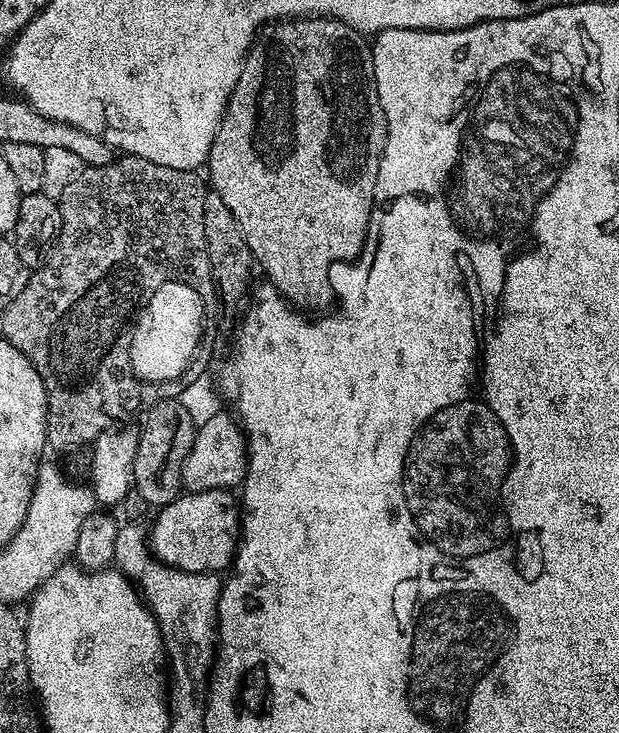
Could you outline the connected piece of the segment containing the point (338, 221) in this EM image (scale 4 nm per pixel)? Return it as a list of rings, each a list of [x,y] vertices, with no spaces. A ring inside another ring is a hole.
[[[309,16],[307,18],[285,18],[277,20],[270,24],[265,24],[260,29],[252,45],[248,47],[248,52],[244,55],[244,65],[240,68],[240,77],[234,86],[234,90],[228,99],[228,105],[224,111],[222,122],[216,131],[216,137],[212,143],[212,149],[206,161],[207,179],[210,181],[211,191],[216,192],[222,201],[226,202],[227,209],[233,214],[238,226],[241,228],[242,234],[245,236],[246,246],[252,252],[253,261],[265,272],[267,283],[272,284],[280,292],[280,295],[288,301],[289,305],[295,306],[297,309],[303,310],[308,314],[316,314],[319,308],[324,308],[328,303],[333,303],[334,293],[332,291],[332,283],[330,282],[330,266],[341,262],[352,262],[363,253],[364,244],[370,238],[370,229],[372,226],[372,207],[374,206],[374,194],[376,193],[376,183],[378,182],[378,166],[382,162],[382,154],[386,146],[386,138],[388,137],[388,127],[386,126],[386,118],[382,110],[382,102],[378,98],[378,86],[374,82],[374,62],[372,61],[372,45],[366,39],[365,33],[354,30],[350,26],[346,26],[346,22],[341,20],[333,20],[326,16]]]

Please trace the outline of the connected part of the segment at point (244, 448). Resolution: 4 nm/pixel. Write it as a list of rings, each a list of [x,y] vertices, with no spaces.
[[[221,410],[214,418],[195,429],[193,445],[186,454],[181,468],[181,482],[189,492],[204,490],[232,490],[243,485],[244,475],[248,469],[248,446],[244,438],[244,430],[237,417]]]

